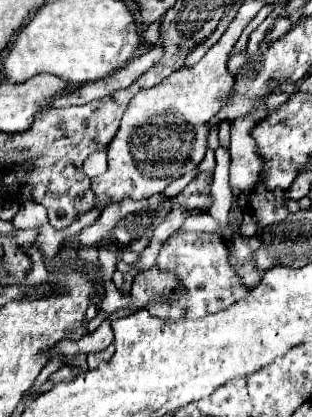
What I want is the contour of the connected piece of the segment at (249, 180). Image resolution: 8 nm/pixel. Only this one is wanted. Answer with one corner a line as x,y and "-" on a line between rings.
266,94
264,98
258,98
256,108
252,112
248,112
246,116
240,116
236,120
232,120
230,124
230,156
232,156
232,164
230,164
230,186
234,190
240,192
248,192
258,184
260,178
260,166
264,162
260,162
260,154
256,154
256,142
252,142
252,126
256,126
256,122
260,122
260,118
268,116
268,108
266,108
266,98
270,94

